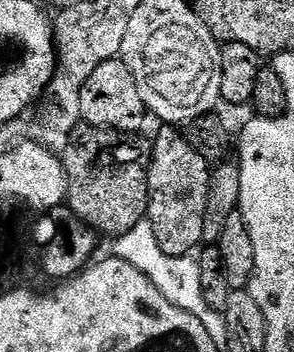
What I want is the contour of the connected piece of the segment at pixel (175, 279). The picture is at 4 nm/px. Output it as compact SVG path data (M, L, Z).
M146 219L139 221L134 227L130 227L130 231L115 238L114 245L116 245L115 256L138 267L138 271L142 271L146 275L146 279L150 279L154 283L154 287L158 287L158 291L162 291L162 295L166 295L166 299L170 299L170 303L174 303L174 307L182 307L182 311L190 311L190 315L202 319L204 326L210 330L224 330L226 319L223 313L215 313L206 303L206 299L202 299L202 283L198 283L200 262L195 256L171 257L166 255L162 251L162 247L158 247L152 225Z

